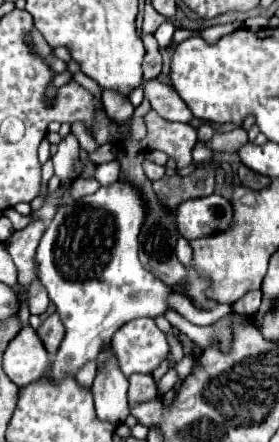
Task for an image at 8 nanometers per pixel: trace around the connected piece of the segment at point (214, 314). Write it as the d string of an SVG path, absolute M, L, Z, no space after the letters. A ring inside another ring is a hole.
M166 300L166 304L168 304L170 310L180 312L188 322L192 322L192 324L196 324L196 326L216 324L222 316L226 316L226 314L232 312L232 306L226 306L226 304L214 304L214 306L208 308L208 310L196 308L190 300Z

